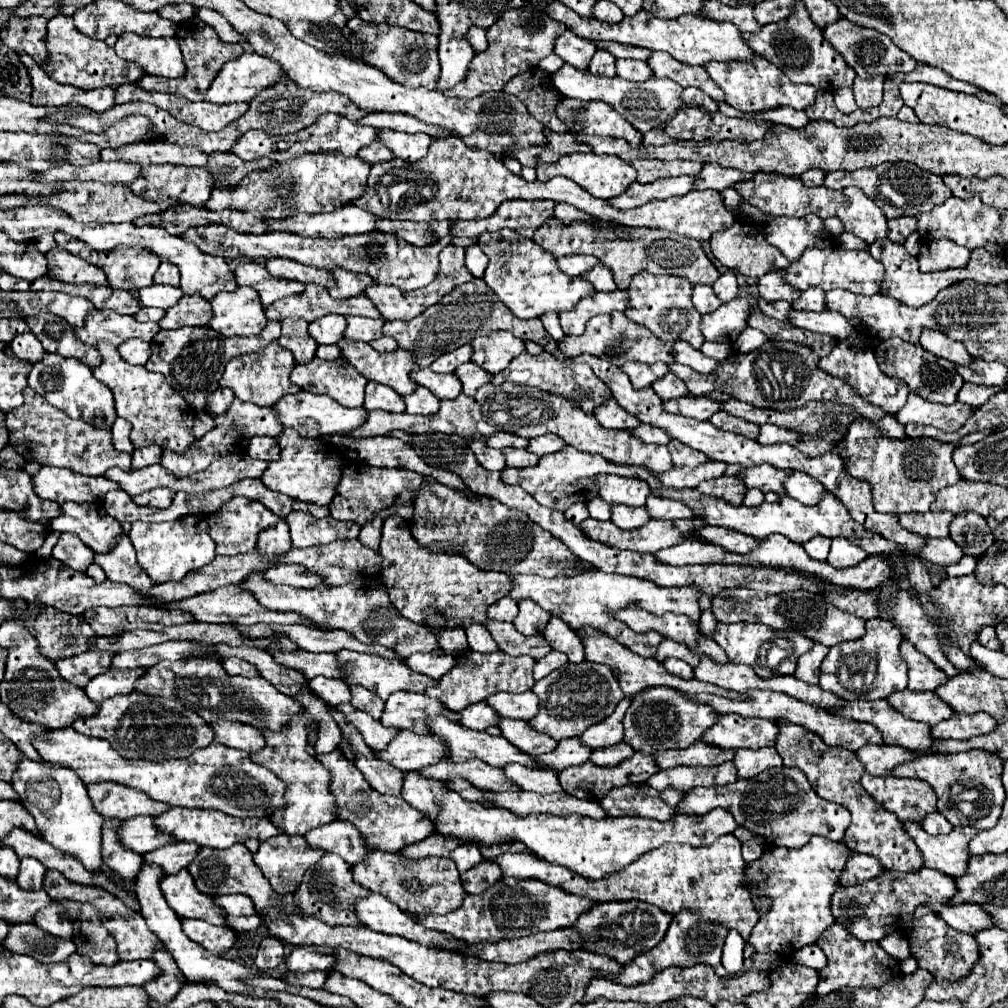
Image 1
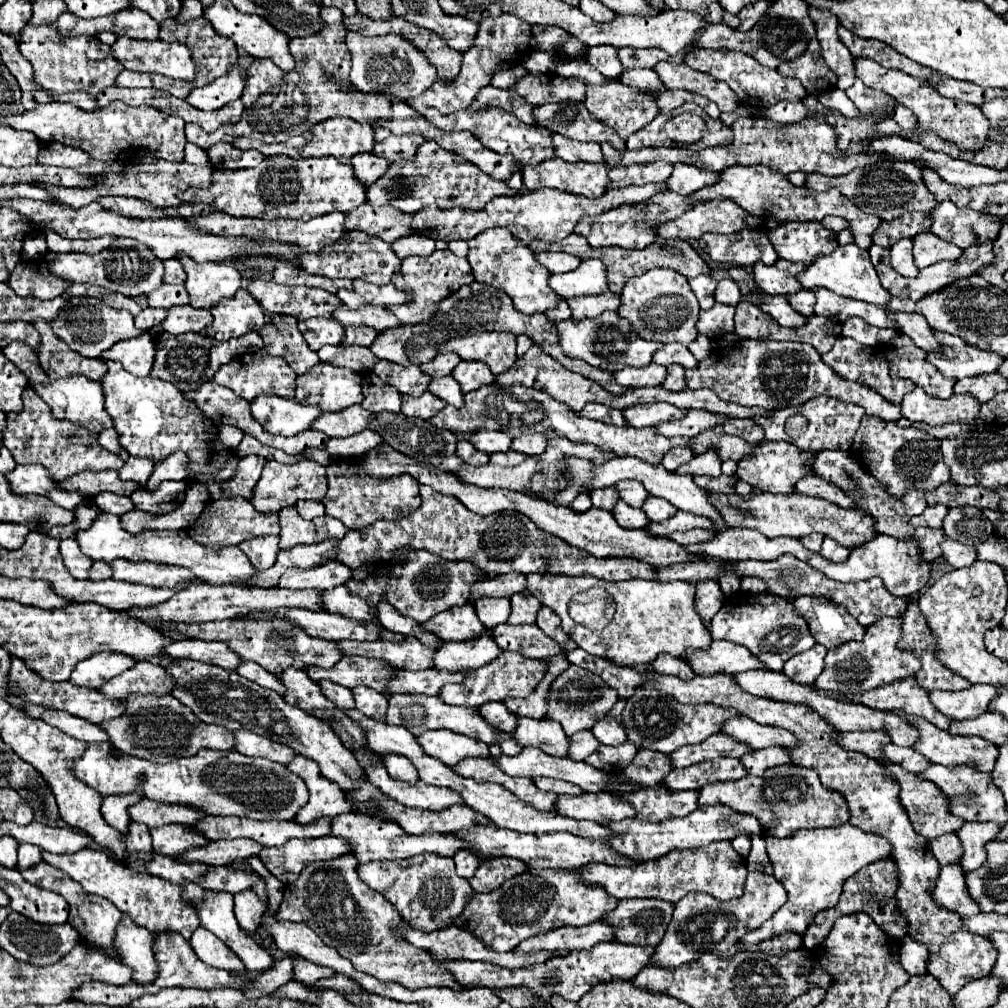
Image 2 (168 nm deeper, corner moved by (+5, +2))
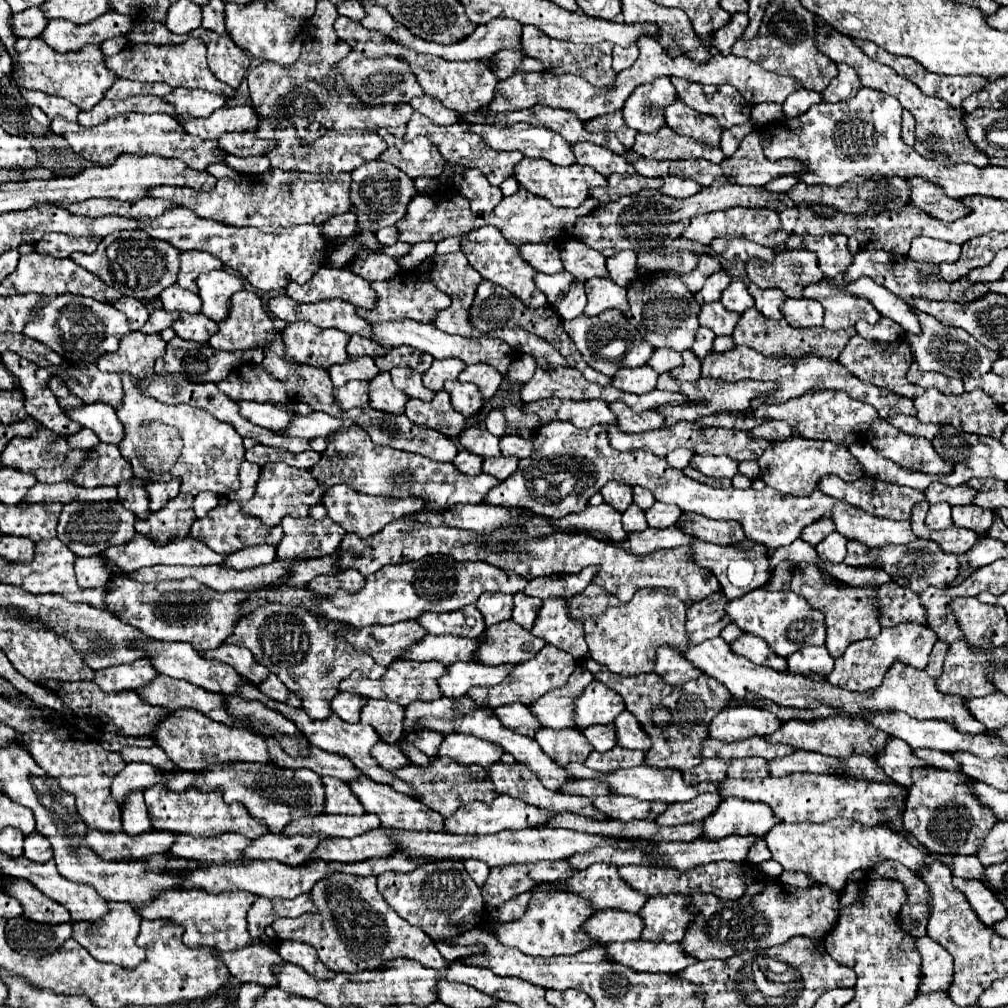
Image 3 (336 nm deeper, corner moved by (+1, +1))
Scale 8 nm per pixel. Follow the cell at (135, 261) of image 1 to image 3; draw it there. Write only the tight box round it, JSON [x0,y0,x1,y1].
[34,233,100,257]

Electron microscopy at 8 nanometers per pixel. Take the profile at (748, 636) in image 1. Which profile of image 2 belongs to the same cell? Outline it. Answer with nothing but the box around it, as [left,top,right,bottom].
[708,594,816,670]

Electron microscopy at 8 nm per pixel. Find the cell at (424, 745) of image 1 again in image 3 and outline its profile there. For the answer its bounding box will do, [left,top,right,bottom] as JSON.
[438,733,504,767]

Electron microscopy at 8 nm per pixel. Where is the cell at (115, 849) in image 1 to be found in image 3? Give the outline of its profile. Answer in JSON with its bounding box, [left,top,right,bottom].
[112,763,162,803]

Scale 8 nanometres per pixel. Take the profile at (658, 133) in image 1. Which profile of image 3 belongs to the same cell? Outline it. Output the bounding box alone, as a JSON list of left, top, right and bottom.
[632,127,724,163]

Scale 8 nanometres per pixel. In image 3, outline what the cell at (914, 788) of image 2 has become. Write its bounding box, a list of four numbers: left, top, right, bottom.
[904,769,996,855]

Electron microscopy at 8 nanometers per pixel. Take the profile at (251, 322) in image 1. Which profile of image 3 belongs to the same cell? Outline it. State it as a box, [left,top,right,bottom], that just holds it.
[208,289,274,351]

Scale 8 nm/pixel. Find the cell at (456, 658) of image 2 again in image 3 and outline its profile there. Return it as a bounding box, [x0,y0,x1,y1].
[476,621,546,665]

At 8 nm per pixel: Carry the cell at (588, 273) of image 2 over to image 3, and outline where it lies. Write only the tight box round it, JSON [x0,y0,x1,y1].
[534,271,574,303]

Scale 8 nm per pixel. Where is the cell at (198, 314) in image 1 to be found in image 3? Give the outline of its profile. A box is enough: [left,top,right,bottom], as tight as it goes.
[174,313,218,343]

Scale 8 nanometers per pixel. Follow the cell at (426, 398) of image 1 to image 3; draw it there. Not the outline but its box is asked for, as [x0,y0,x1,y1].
[406,391,466,439]

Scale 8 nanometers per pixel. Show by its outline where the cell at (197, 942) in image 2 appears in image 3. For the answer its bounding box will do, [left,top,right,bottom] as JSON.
[214,945,284,987]

